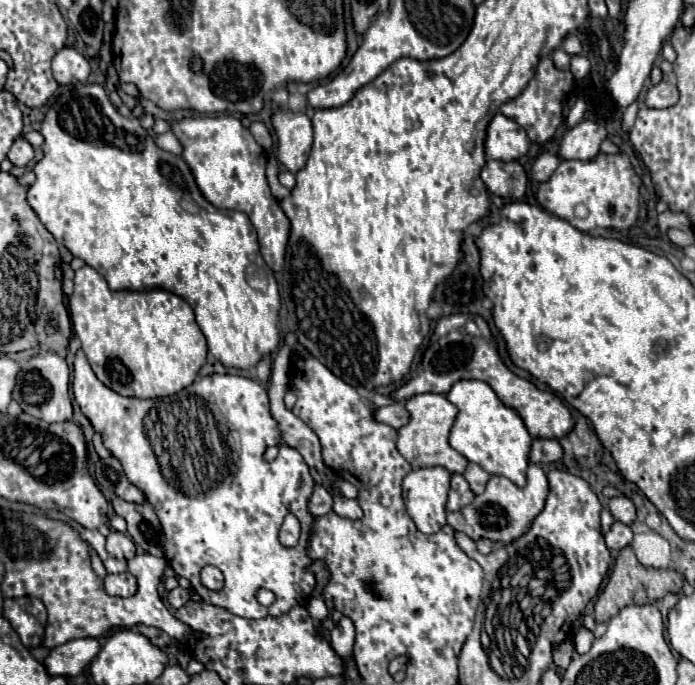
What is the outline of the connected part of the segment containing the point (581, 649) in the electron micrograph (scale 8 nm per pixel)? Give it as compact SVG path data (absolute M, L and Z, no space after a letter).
M582 626L582 628L578 630L578 634L574 636L576 652L578 652L578 654L586 654L586 652L590 650L590 646L592 646L592 640L594 640L594 632Z

